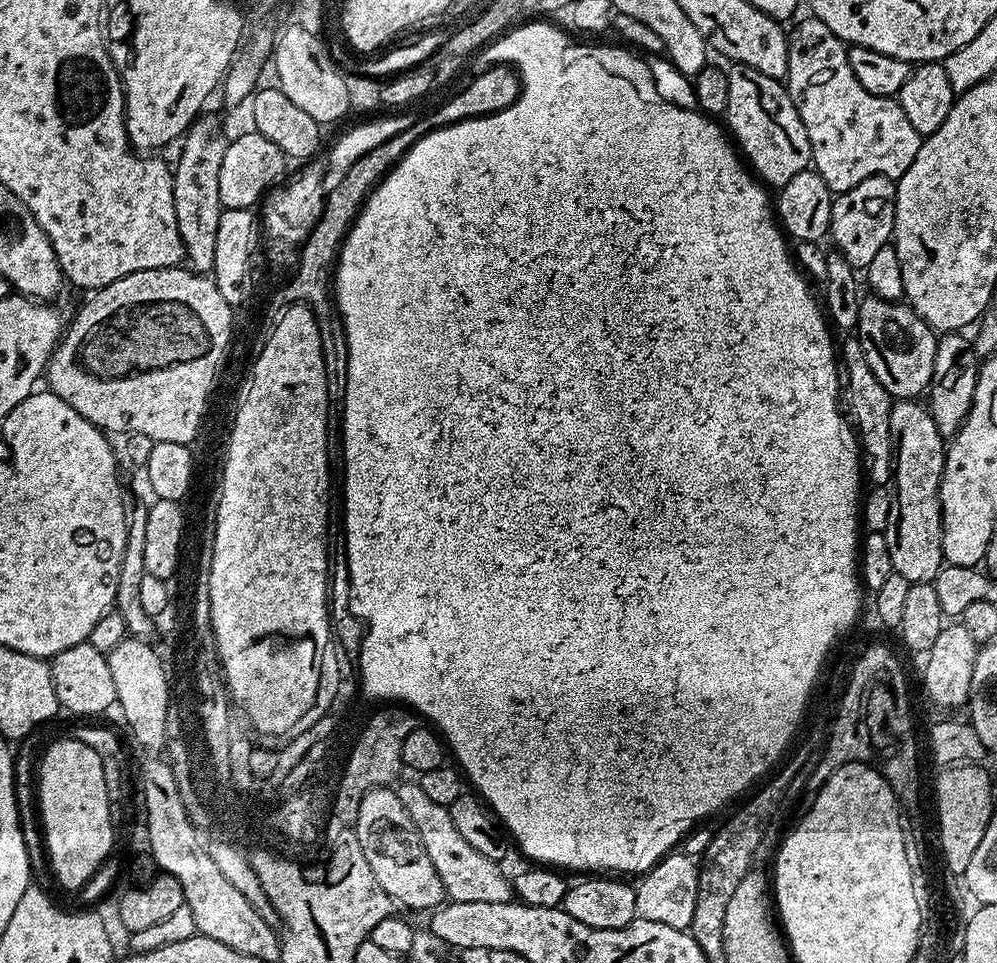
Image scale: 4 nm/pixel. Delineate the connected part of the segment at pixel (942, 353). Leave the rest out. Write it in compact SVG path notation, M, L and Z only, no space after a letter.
M960 332L941 335L936 341L934 374L926 393L926 407L934 418L941 436L951 438L960 431L974 398L976 378L978 375L978 353L973 341Z

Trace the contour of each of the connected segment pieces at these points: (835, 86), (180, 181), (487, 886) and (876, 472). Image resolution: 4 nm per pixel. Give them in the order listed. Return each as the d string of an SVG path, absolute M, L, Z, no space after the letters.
M815 18L807 19L802 21L788 36L788 74L786 77L786 87L790 98L794 102L794 106L798 110L798 114L802 118L802 126L806 126L806 138L810 138L810 150L812 151L811 167L823 178L826 186L834 194L850 190L854 186L858 186L858 182L862 182L871 176L891 176L898 178L902 174L906 174L906 170L910 170L910 166L920 149L922 143L921 134L911 125L910 119L903 112L903 106L895 99L887 96L879 96L878 94L870 94L870 90L866 90L866 86L862 86L862 82L858 82L858 78L854 78L854 70L848 61L848 48L846 47L845 41L839 40L830 30L830 26L826 26L826 22Z
M209 110L201 111L182 137L180 161L174 164L174 214L178 218L178 232L184 242L187 263L192 271L211 273L218 264L218 222L222 205L218 194L218 170L222 170L222 158L226 139L220 133L220 120Z
M418 782L399 785L398 791L402 806L406 806L406 814L414 822L418 834L422 838L422 846L426 846L426 854L430 854L430 862L434 862L434 870L438 870L438 878L442 878L447 899L458 902L509 902L513 899L514 888L504 877L501 865L495 860L486 858L486 854L478 854L458 830L454 830L454 822L450 822L447 808L433 802Z
M851 338L842 348L842 368L848 371L848 380L846 376L846 392L852 395L852 412L856 415L854 419L855 427L858 429L858 440L862 445L863 451L872 459L872 476L876 479L875 483L880 486L887 485L894 476L894 445L892 442L892 431L890 430L890 410L892 409L894 398L874 378L874 370L864 357L864 351L860 345L859 339Z

